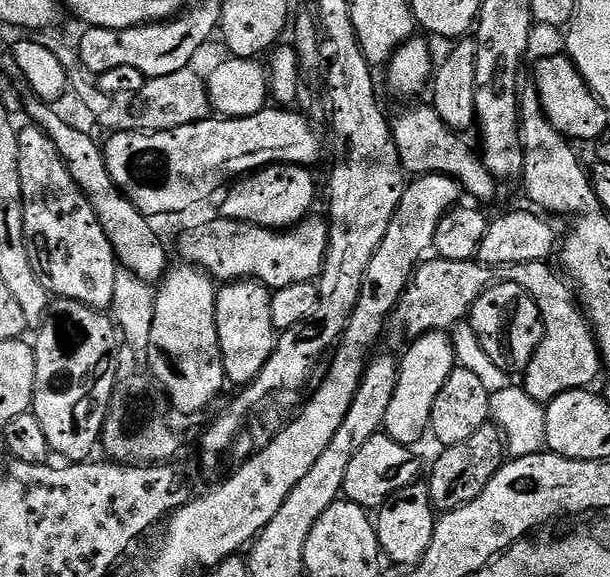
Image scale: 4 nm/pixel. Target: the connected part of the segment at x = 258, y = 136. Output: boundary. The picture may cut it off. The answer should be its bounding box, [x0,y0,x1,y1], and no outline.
[102,105,323,217]

